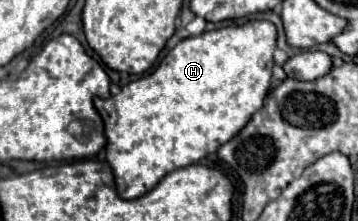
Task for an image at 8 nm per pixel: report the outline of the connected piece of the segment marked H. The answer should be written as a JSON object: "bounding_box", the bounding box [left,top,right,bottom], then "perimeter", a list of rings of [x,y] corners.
{"bounding_box":[95,19,277,199],"perimeter":[[[263,19],[247,21],[247,23],[243,23],[243,25],[229,25],[229,27],[221,27],[221,29],[213,29],[213,31],[203,31],[201,35],[193,35],[193,37],[187,37],[187,39],[179,41],[179,43],[167,53],[167,57],[159,63],[159,67],[157,67],[151,75],[145,75],[145,77],[141,77],[141,79],[137,79],[137,81],[131,81],[131,83],[125,85],[117,95],[111,95],[109,99],[99,99],[99,97],[97,97],[97,99],[95,99],[95,107],[97,107],[99,115],[101,115],[103,121],[105,121],[107,163],[109,163],[111,169],[113,169],[115,185],[117,185],[119,197],[123,197],[123,199],[137,199],[137,197],[149,193],[167,173],[205,159],[207,155],[215,153],[223,143],[227,143],[229,139],[233,139],[233,137],[247,125],[247,121],[253,117],[253,113],[255,113],[257,109],[261,109],[261,105],[263,105],[263,101],[265,101],[265,95],[269,93],[271,69],[273,69],[273,65],[275,65],[275,59],[273,59],[275,47],[277,47],[277,27],[275,27],[271,21],[263,21]]]}

